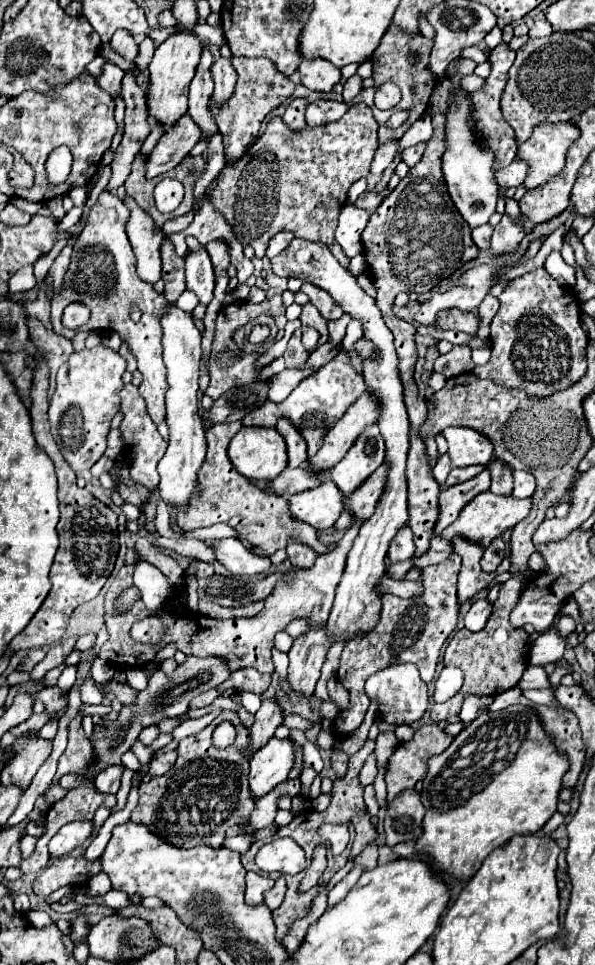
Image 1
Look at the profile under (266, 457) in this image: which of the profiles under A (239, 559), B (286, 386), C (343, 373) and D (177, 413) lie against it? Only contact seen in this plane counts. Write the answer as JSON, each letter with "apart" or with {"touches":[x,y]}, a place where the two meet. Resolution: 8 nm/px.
{"A":"apart","B":"apart","C":{"touches":[258,426]},"D":"apart"}

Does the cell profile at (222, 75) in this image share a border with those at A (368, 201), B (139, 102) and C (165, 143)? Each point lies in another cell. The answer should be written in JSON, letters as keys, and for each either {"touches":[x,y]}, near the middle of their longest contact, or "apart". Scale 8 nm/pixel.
{"A":"apart","B":"apart","C":"apart"}

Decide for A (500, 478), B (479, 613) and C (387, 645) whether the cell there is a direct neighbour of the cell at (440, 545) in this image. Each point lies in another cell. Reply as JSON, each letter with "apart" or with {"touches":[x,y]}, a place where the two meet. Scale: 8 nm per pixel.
{"A":"apart","B":"apart","C":{"touches":[438,562]}}

